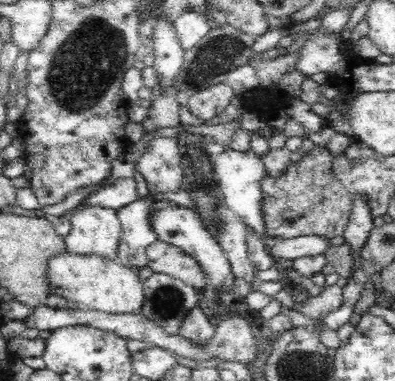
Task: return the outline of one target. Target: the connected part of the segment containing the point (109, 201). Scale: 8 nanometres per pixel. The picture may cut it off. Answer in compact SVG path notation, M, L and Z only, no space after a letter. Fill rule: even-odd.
M119 178L115 183L99 188L91 193L88 198L75 208L86 208L86 206L102 206L118 210L124 205L130 204L134 199L138 199L136 183L132 178Z

